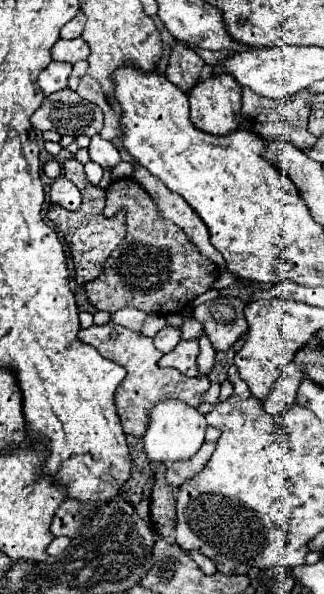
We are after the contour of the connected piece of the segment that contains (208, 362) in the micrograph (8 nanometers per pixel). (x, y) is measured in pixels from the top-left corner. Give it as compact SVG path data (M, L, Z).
M202 333L200 335L200 339L198 339L198 343L200 343L200 355L198 355L198 375L202 375L202 373L210 373L212 371L212 367L214 367L214 349L212 349L212 345L210 345L210 339Z

